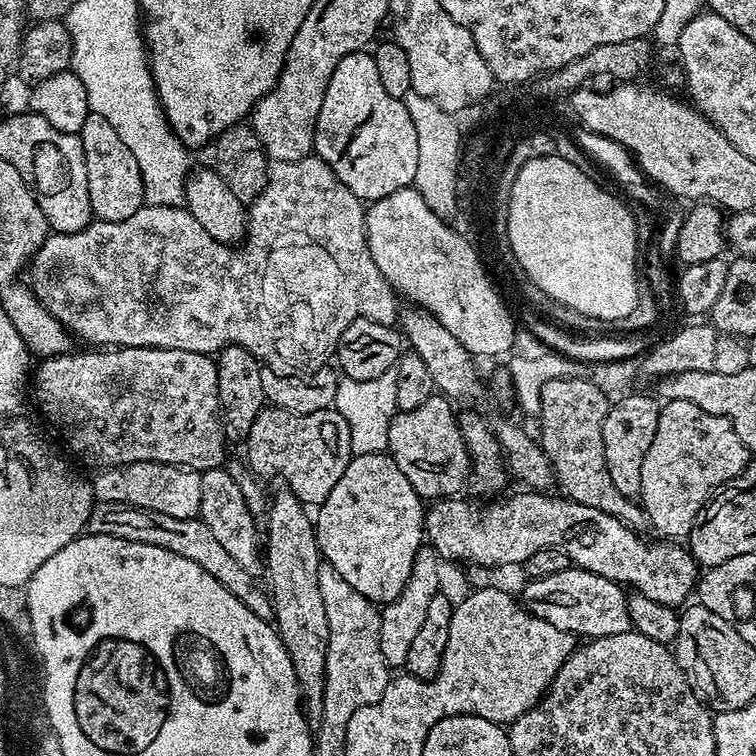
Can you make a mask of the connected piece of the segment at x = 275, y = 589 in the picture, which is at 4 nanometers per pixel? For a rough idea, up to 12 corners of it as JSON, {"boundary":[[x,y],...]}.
{"boundary":[[271,493],[262,556],[274,627],[319,725],[330,626],[309,509]]}

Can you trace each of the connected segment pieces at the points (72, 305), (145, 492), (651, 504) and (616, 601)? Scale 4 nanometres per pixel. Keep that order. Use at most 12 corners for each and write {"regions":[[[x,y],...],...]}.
{"regions":[[[269,163],[239,246],[187,207],[49,234],[40,305],[88,346],[279,376],[395,325],[365,205]],[[130,462],[91,477],[93,501],[197,518],[203,475]],[[667,401],[638,500],[661,537],[687,537],[742,474],[734,426]],[[570,566],[529,579],[532,615],[577,638],[632,628],[625,589]]]}

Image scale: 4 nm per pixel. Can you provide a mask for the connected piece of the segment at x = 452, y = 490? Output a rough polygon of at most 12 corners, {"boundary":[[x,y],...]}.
{"boundary":[[433,394],[390,422],[387,455],[428,502],[470,480],[458,412]]}

